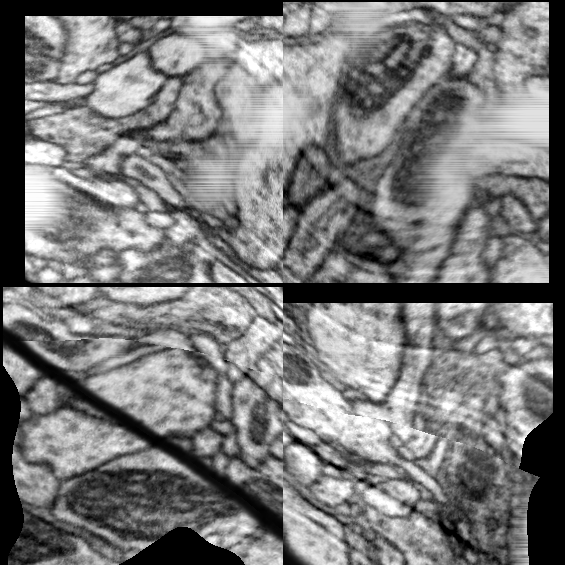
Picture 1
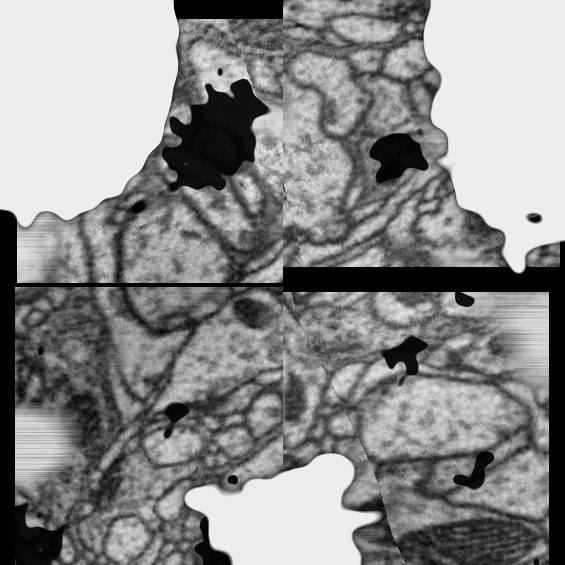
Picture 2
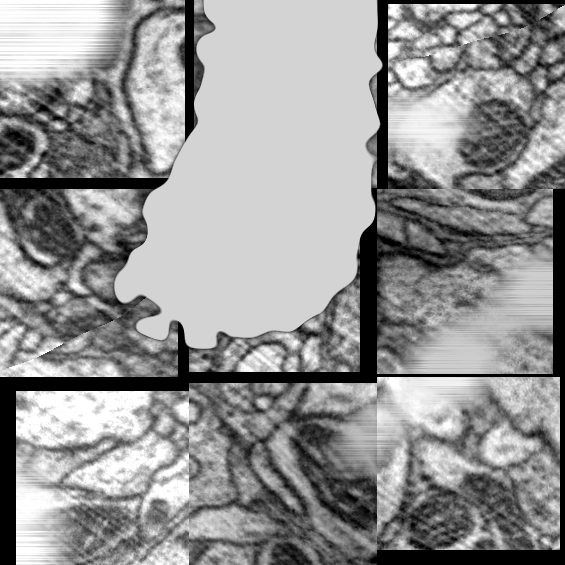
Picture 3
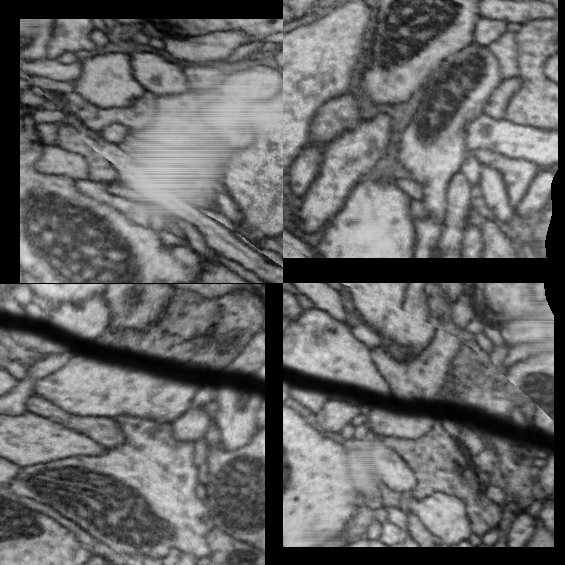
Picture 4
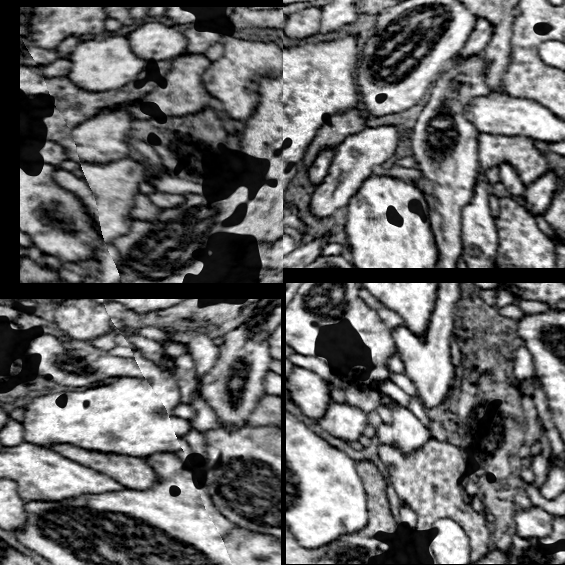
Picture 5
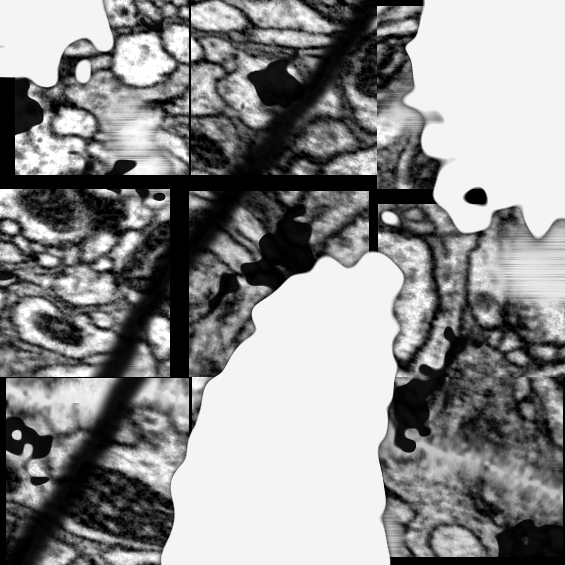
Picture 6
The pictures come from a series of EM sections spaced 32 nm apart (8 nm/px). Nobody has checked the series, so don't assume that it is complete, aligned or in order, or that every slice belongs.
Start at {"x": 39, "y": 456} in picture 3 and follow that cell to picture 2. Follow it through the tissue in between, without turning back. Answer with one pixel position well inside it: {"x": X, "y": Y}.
{"x": 445, "y": 475}

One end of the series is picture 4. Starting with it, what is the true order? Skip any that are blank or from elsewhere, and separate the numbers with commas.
4, 2, 1, 6, 5, 3

